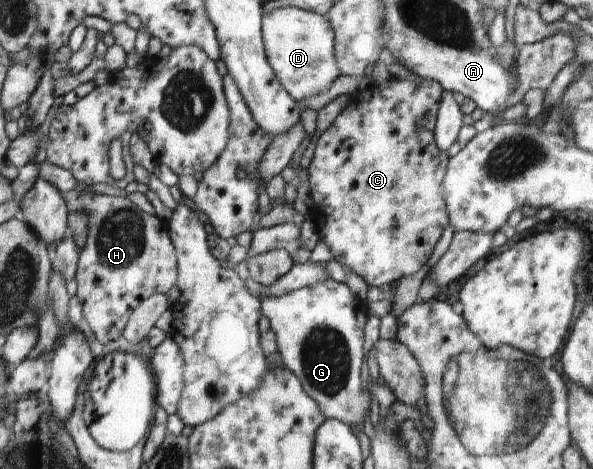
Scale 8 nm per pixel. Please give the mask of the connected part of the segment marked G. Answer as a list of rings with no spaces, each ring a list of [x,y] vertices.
[[[333,278],[307,287],[285,293],[279,297],[269,296],[266,287],[253,281],[245,280],[248,290],[261,299],[262,315],[269,321],[275,334],[279,355],[285,368],[290,369],[301,382],[305,393],[314,399],[325,418],[335,418],[349,425],[364,423],[369,416],[369,405],[372,394],[363,390],[361,365],[363,365],[363,327],[367,318],[367,302],[357,297],[345,282],[337,282]]]

